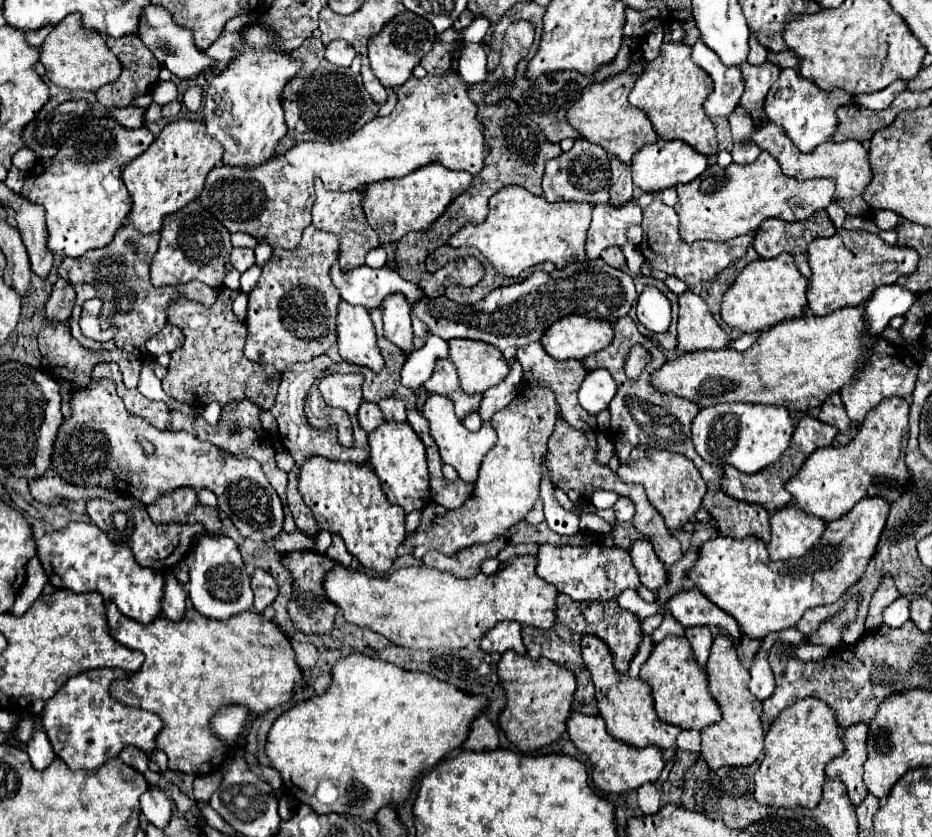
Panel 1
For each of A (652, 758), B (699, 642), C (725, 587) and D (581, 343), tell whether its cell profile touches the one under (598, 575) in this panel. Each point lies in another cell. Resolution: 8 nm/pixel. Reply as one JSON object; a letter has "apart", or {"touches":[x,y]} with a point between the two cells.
{"A":"apart","B":"apart","C":"apart","D":"apart"}

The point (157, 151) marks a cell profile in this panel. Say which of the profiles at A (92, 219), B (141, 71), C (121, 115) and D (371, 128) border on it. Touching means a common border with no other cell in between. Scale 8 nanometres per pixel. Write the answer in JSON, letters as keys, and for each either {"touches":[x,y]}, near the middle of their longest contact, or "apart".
{"A":{"touches":[123,179]},"B":"apart","C":"apart","D":{"touches":[205,179]}}

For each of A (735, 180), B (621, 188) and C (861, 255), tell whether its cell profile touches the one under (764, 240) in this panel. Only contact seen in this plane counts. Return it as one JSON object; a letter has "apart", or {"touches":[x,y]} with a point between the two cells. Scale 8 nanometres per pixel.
{"A":{"touches":[788,221]},"B":"apart","C":{"touches":[809,245]}}

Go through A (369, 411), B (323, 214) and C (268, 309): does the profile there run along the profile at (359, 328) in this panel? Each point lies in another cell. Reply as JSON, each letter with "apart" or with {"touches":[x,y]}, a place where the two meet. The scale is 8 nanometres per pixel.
{"A":"apart","B":"apart","C":{"touches":[336,321]}}

